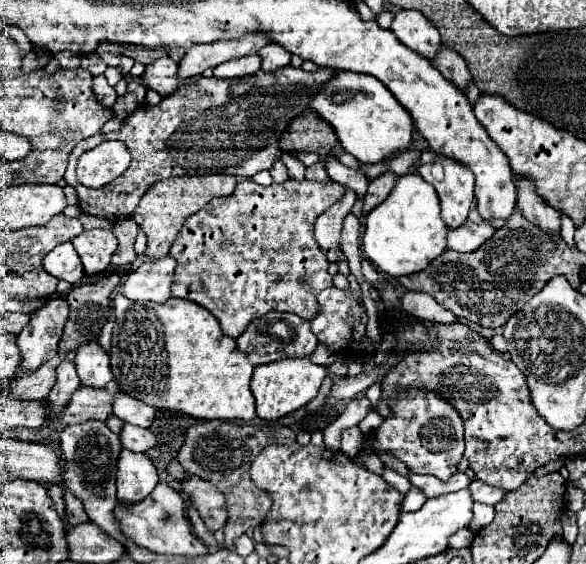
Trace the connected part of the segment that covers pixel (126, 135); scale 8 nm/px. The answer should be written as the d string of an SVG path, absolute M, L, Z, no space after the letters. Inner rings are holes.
M283 66L275 72L259 70L257 74L231 80L199 76L191 84L181 86L169 98L163 98L157 106L143 104L141 110L135 110L123 120L121 130L81 140L69 154L65 180L75 188L81 212L109 222L121 222L131 218L147 188L163 178L221 172L251 178L281 160L281 134L289 128L289 122L297 118L297 114L303 114L309 108L313 94L317 94L317 90L321 90L321 86L337 74L339 70L331 68L305 72L295 66ZM105 140L119 140L129 148L129 168L103 188L95 190L81 186L75 178L79 156Z

